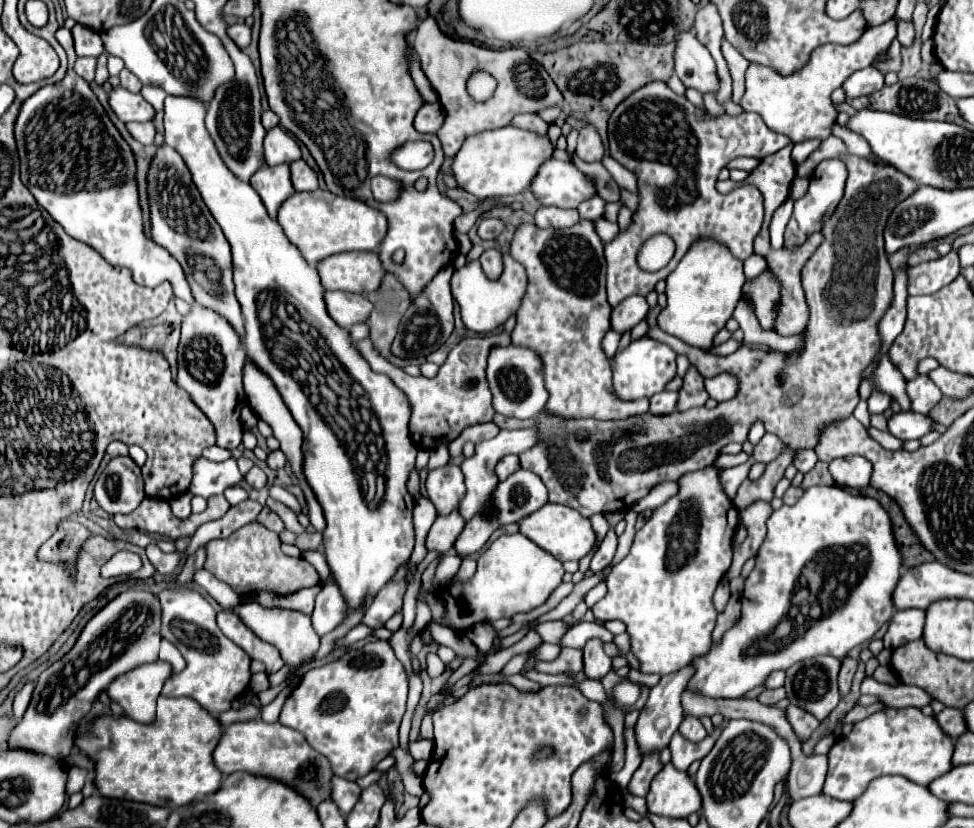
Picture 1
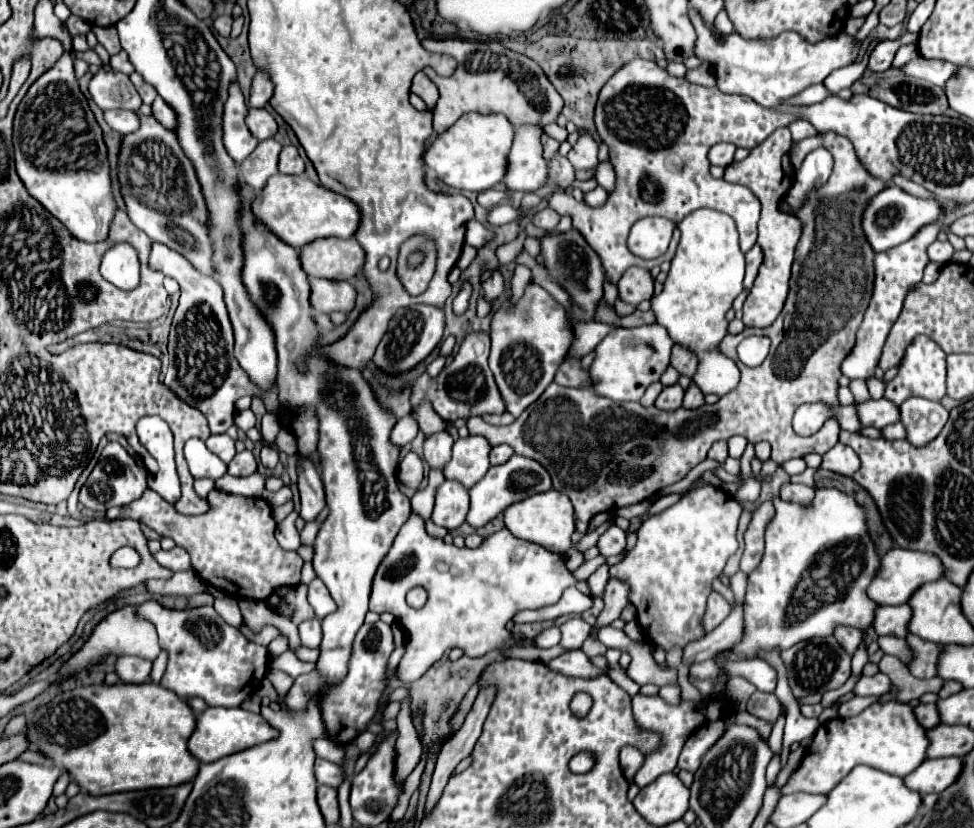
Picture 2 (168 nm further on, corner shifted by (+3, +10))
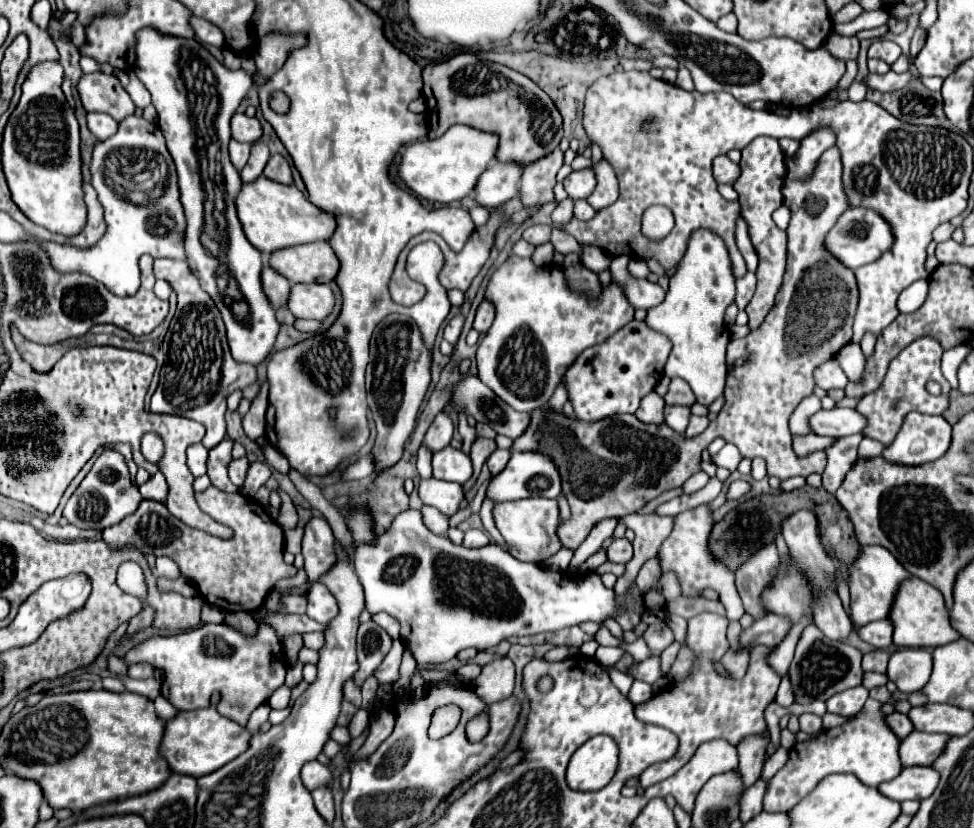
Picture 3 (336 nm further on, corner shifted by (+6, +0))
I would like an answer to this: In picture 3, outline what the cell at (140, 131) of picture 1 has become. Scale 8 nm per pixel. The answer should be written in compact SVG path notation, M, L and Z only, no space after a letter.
M89 112L87 114L87 126L97 140L107 140L107 136L115 134L117 122L105 112Z

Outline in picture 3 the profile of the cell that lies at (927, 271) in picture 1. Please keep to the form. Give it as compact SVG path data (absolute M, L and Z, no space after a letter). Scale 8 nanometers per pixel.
M917 280L917 282L911 284L909 288L905 288L905 290L899 294L899 300L897 300L899 312L903 312L903 314L915 312L915 310L925 302L927 284L929 284L927 280Z

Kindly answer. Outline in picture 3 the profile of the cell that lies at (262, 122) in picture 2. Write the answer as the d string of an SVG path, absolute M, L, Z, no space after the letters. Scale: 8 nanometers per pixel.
M233 114L231 118L231 136L233 140L237 142L247 142L247 144L253 144L253 140L261 138L263 130L261 130L261 124L257 118L249 118L245 114Z

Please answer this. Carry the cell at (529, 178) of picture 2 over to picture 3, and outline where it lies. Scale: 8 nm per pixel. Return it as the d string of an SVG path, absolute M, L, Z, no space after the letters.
M489 164L489 168L479 176L473 190L475 202L485 208L503 206L517 196L517 184L521 180L521 174L523 166L519 164Z

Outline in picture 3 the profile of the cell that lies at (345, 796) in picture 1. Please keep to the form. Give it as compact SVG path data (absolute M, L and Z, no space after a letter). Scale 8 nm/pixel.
M311 760L301 768L301 780L307 790L315 790L323 784L331 784L331 772L321 762Z

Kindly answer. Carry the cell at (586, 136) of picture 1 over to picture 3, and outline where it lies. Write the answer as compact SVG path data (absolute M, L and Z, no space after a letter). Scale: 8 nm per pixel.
M589 168L589 170L579 170L579 172L573 172L571 176L565 178L565 192L571 200L587 200L589 194L593 192L595 188L595 172Z

